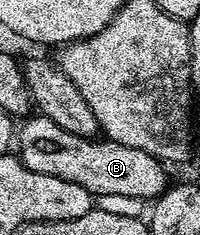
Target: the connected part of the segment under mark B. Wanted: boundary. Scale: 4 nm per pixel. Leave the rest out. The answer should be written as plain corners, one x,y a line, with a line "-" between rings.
39,114
29,115
21,124
24,125
18,128
19,160
38,174
78,182
93,198
120,195
131,202
152,202
170,186
165,161
146,154
146,150
134,150
134,146
122,146
107,138
79,137

